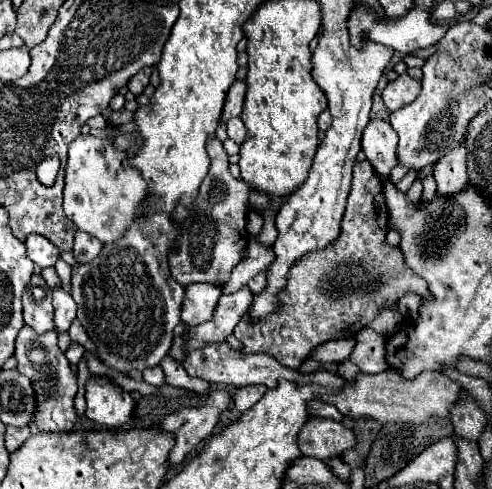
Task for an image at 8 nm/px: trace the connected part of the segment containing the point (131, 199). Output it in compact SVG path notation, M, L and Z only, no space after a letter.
M78 135L68 151L64 177L66 217L70 217L78 229L96 237L102 244L112 243L122 237L148 193L148 185L140 173L128 167L126 153L116 151L104 141L106 139L98 139L94 135Z

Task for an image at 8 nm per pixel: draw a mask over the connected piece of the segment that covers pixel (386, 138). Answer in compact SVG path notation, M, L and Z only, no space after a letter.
M372 119L362 135L362 151L374 169L388 179L396 163L396 143L398 135L384 119Z

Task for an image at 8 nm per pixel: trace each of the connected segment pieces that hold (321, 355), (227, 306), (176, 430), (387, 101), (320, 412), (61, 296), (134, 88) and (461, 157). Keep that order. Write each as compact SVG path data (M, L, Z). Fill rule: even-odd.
M338 339L338 341L330 341L330 343L324 343L322 347L318 347L312 357L314 359L320 359L324 363L342 363L346 361L352 351L354 351L354 345L356 345L356 339Z
M246 287L238 293L222 295L212 321L206 321L198 327L188 327L188 331L184 335L176 337L172 343L172 349L170 349L170 357L178 365L182 365L186 359L186 353L190 353L198 347L204 347L206 343L224 343L226 337L234 333L234 327L240 323L242 315L248 313L252 299L254 299L254 295Z
M212 391L202 407L188 407L180 413L172 413L160 423L160 429L172 433L176 441L168 455L170 467L182 463L184 457L212 433L218 415L226 409L228 401L230 397L226 391Z
M400 75L396 81L388 83L382 91L382 101L392 113L394 109L402 109L404 105L412 103L420 93L420 81L412 79L410 75Z
M312 399L308 403L308 413L316 415L316 417L328 417L328 419L334 419L334 421L342 421L344 419L342 413L334 405L328 405L328 403L320 401L320 399Z
M54 287L52 289L52 303L54 303L54 323L56 323L56 331L68 331L70 323L76 317L76 303L72 299L72 295L68 291L64 291L62 287Z
M142 69L142 71L138 71L138 75L134 75L134 79L130 79L130 83L128 83L128 91L132 91L134 95L140 95L142 93L142 89L148 85L148 77L150 77L150 73L152 73L152 69Z
M466 135L464 141L450 153L446 153L438 163L434 163L434 179L438 183L440 195L452 195L466 187L468 173L466 173Z

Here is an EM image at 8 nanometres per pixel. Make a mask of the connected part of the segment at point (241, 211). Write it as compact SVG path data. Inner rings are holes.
M216 137L206 143L206 151L210 155L210 171L200 185L194 207L186 213L186 207L178 205L174 211L174 219L184 223L178 253L170 255L170 273L182 287L190 283L210 283L222 287L222 283L230 279L234 265L242 259L248 243L246 213L250 207L250 187L242 179L230 175L228 155Z

